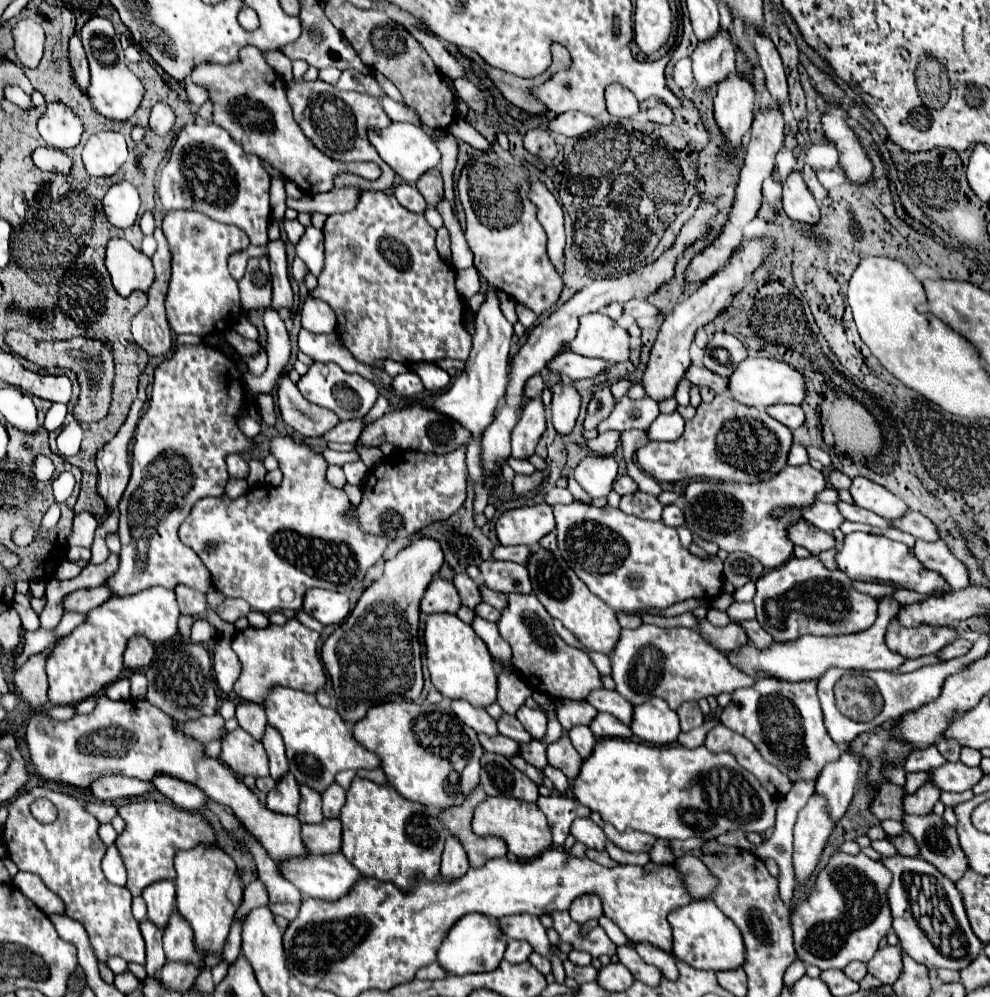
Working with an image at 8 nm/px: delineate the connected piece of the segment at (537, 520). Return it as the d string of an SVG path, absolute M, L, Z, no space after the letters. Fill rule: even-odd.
M534 504L506 510L496 522L498 542L504 546L534 546L554 530L554 514L548 504Z

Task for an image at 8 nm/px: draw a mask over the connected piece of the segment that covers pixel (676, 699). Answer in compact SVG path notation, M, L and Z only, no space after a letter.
M642 624L636 630L622 630L620 640L610 654L610 664L616 692L634 706L658 696L676 710L682 702L698 702L722 692L732 694L738 688L754 684L752 676L734 668L720 650L704 642L704 638L692 628L658 628Z

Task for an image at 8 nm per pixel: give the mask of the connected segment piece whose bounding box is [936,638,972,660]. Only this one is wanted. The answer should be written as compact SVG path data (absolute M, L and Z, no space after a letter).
M958 638L958 640L954 640L952 644L944 646L942 652L936 654L936 656L938 656L940 660L952 660L952 658L956 658L956 656L964 656L964 654L970 650L970 646L972 646L970 640L966 640L966 638Z

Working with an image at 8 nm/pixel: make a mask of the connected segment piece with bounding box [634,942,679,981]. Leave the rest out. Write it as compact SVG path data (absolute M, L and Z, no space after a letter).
M644 942L634 944L634 948L636 948L638 956L640 956L644 962L656 966L666 978L672 978L672 981L678 979L679 971L678 968L676 968L676 964L674 964L674 956L672 956L670 952L666 952L666 950L662 950L662 948L656 948L656 946L652 946L652 944L644 944Z

